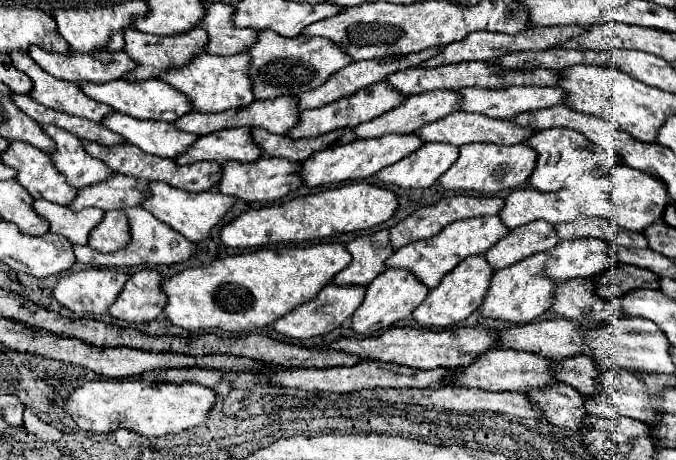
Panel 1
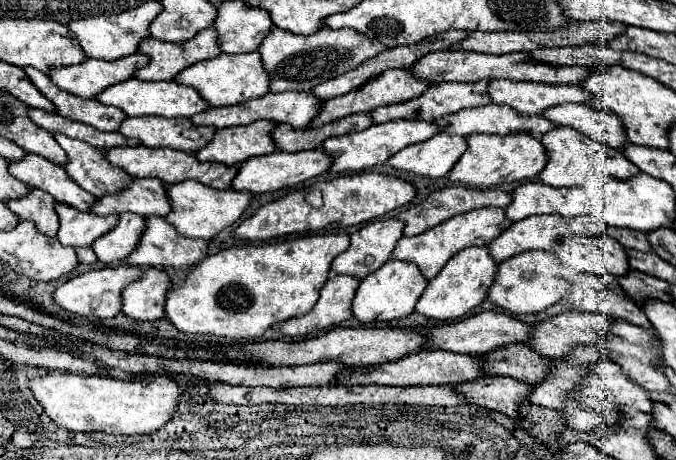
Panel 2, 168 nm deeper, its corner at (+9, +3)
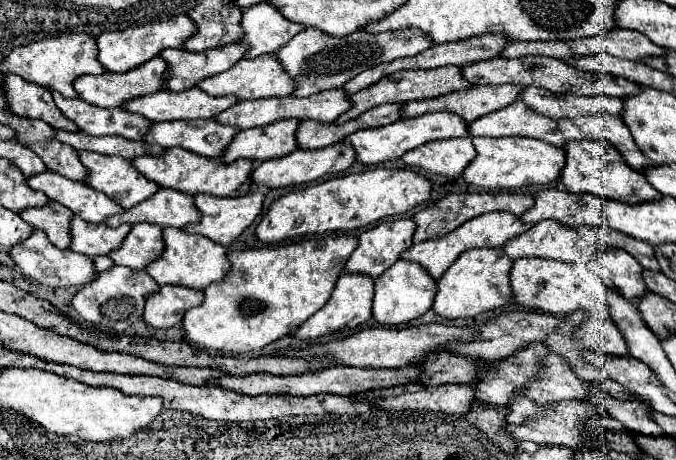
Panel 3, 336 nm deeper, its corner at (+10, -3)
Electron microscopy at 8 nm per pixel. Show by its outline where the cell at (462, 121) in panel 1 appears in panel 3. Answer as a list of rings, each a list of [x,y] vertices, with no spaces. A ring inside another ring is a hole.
[[[512,102],[510,106],[496,110],[492,114],[486,114],[474,122],[468,124],[470,136],[490,136],[490,138],[502,138],[502,136],[530,136],[542,142],[548,142],[552,146],[564,146],[568,140],[582,140],[584,136],[580,134],[580,130],[570,122],[570,120],[550,120],[546,116],[534,114],[532,110],[526,110],[526,106],[522,106],[522,102]]]

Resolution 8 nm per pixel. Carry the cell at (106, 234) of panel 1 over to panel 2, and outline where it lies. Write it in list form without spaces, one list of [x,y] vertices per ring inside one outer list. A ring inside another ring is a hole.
[[[125,212],[119,216],[119,224],[111,232],[107,232],[107,236],[95,240],[91,248],[103,264],[127,260],[127,256],[137,248],[143,228],[145,218],[141,218],[139,214]]]

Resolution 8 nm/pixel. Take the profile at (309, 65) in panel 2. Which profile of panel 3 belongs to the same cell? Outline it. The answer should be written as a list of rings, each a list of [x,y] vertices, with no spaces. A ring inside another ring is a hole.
[[[302,30],[288,44],[284,44],[274,56],[282,64],[282,68],[294,78],[296,88],[292,96],[304,98],[330,88],[342,88],[350,78],[358,76],[360,72],[372,66],[378,66],[382,62],[392,62],[402,56],[414,56],[426,50],[428,46],[432,46],[430,38],[422,38],[418,30],[380,32],[380,34],[368,34],[364,30],[356,30],[342,38],[322,34],[320,30]]]

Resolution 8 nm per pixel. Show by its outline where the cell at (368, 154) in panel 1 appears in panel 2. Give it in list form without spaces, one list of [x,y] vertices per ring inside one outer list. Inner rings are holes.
[[[395,120],[395,122],[385,122],[385,124],[373,124],[363,132],[355,134],[345,134],[337,138],[329,138],[323,142],[323,150],[335,160],[331,166],[331,174],[341,174],[341,172],[359,172],[377,164],[387,162],[393,154],[403,150],[405,146],[425,142],[431,136],[439,132],[439,126],[435,122],[425,122],[425,120]]]

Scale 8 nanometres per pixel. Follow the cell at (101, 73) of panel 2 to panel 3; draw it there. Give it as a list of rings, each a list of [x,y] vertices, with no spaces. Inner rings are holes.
[[[156,56],[148,62],[144,62],[138,68],[132,68],[124,74],[114,74],[114,72],[106,72],[100,76],[78,76],[74,80],[74,90],[78,92],[78,98],[86,100],[92,106],[100,106],[100,108],[118,108],[122,106],[126,100],[136,98],[136,96],[144,96],[150,92],[158,92],[162,90],[162,74],[166,72],[166,62]]]

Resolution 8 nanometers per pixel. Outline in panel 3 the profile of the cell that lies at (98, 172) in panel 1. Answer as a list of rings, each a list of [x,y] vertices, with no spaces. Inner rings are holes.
[[[78,150],[80,162],[88,168],[86,184],[98,192],[104,192],[124,210],[148,200],[158,186],[144,178],[138,170],[130,166],[128,160],[120,156],[102,156],[96,152]]]

